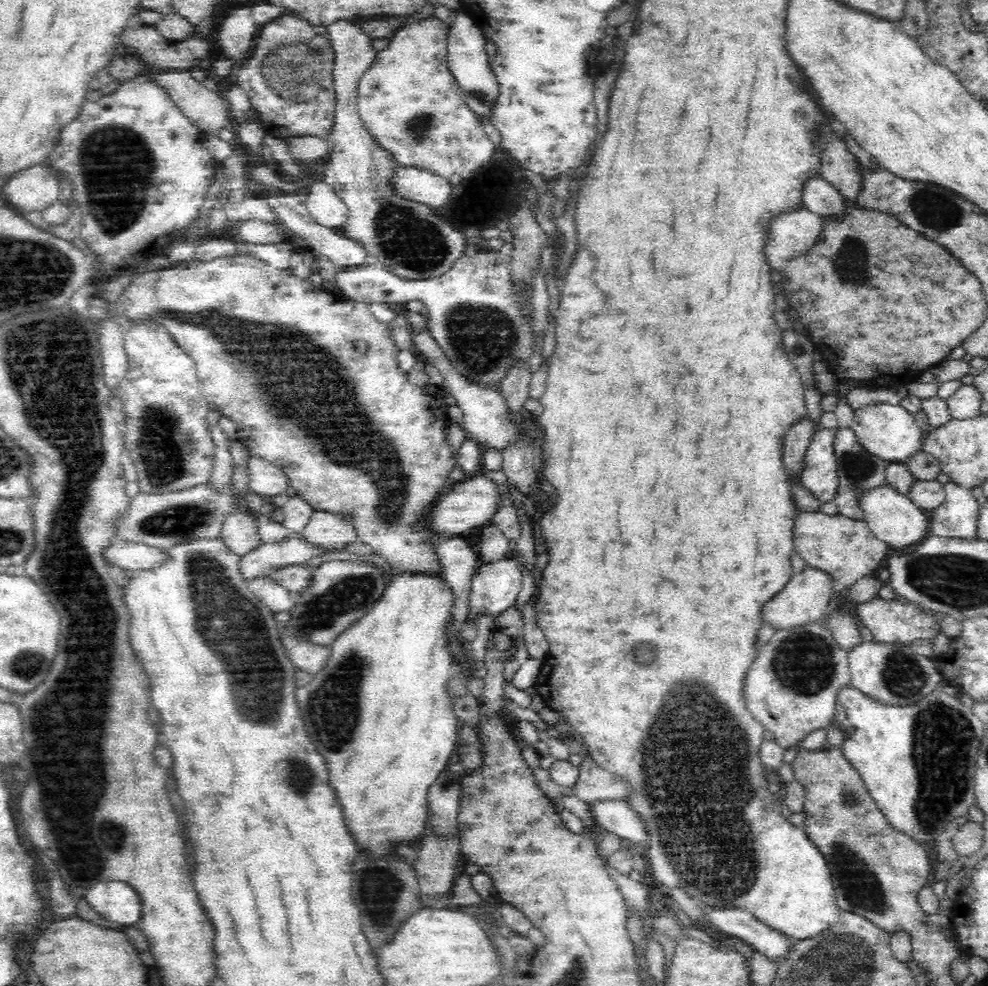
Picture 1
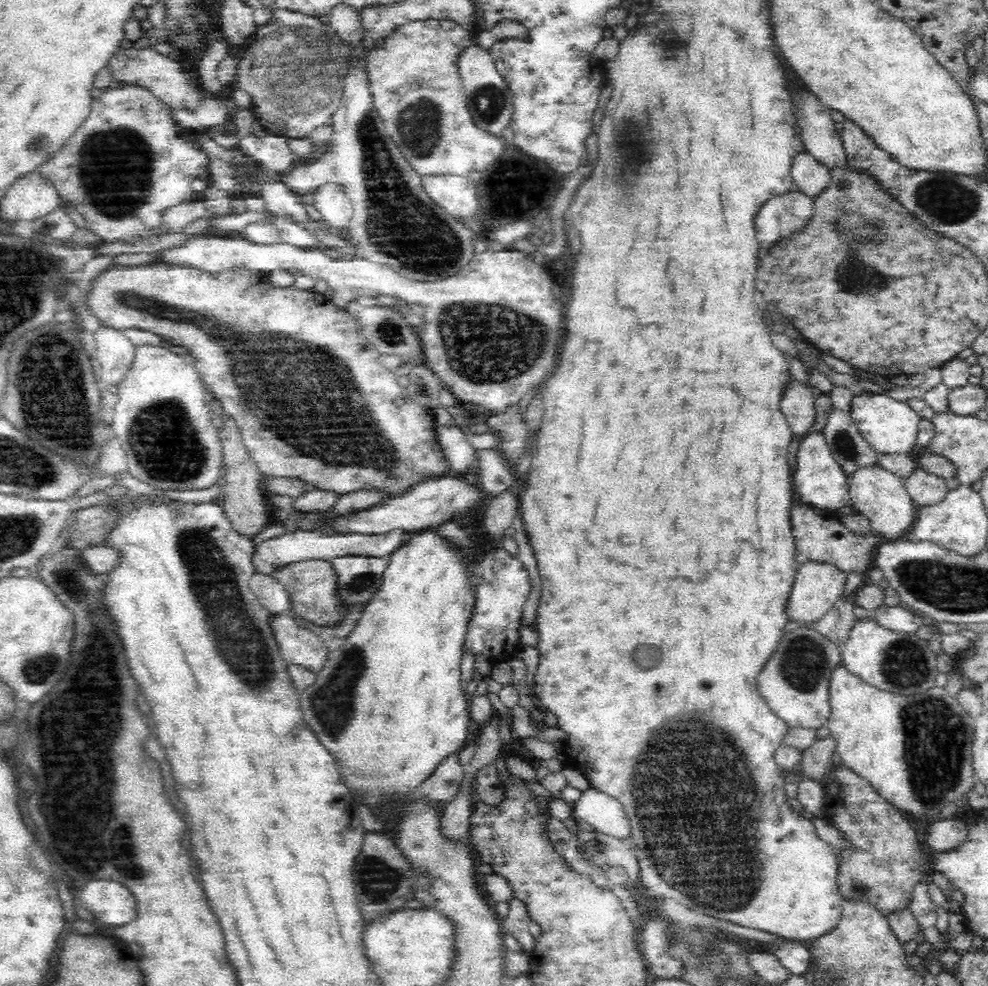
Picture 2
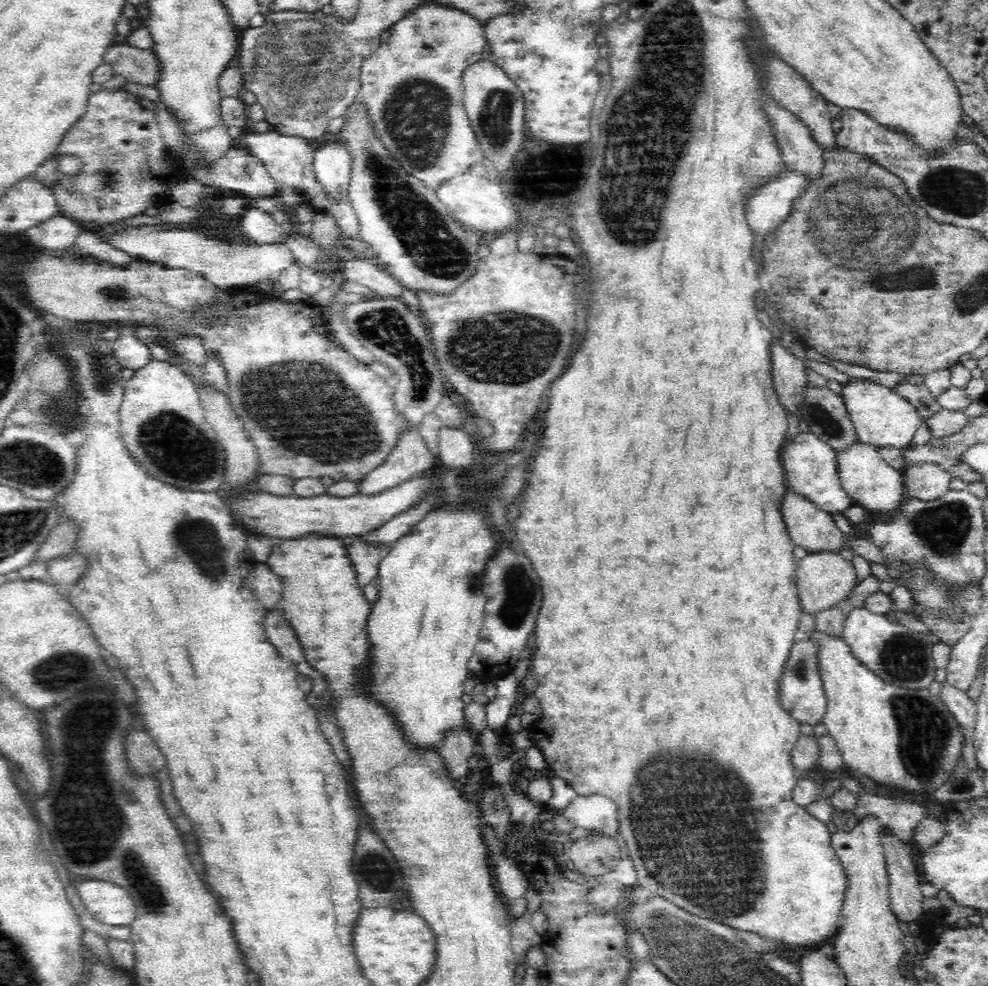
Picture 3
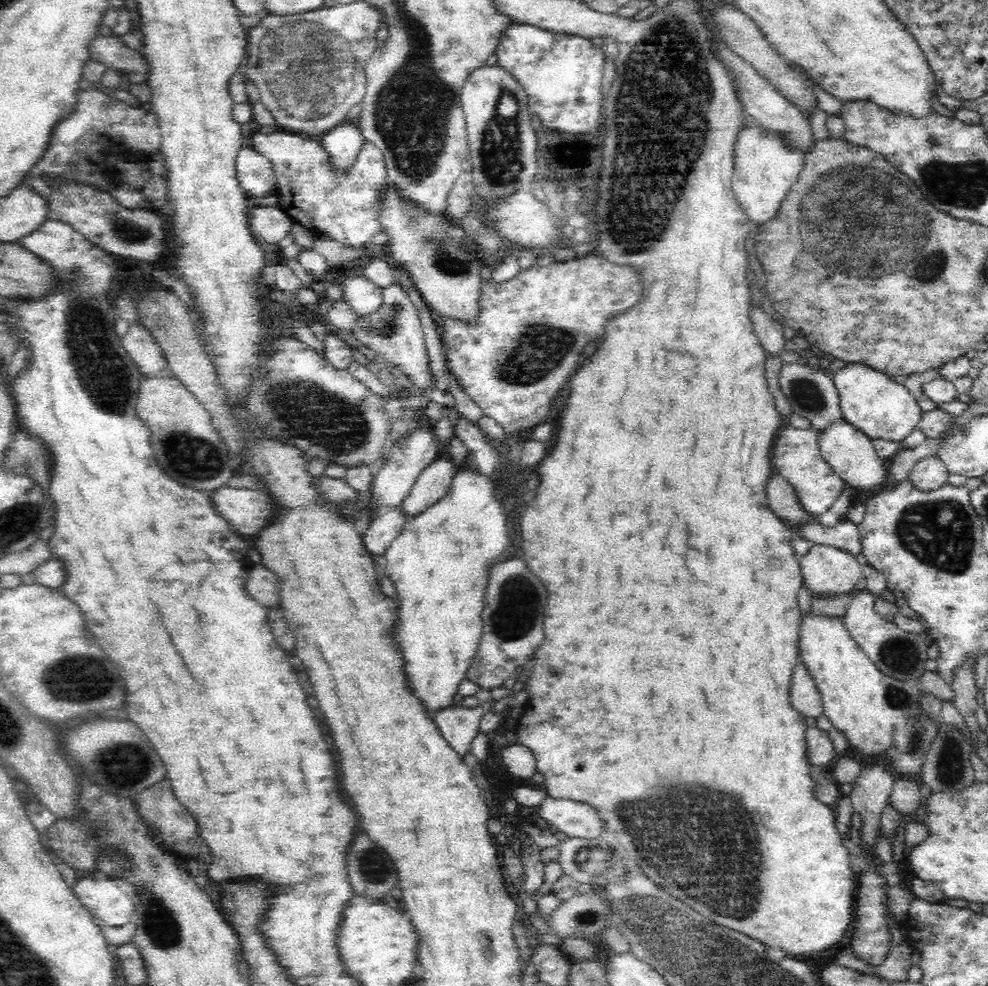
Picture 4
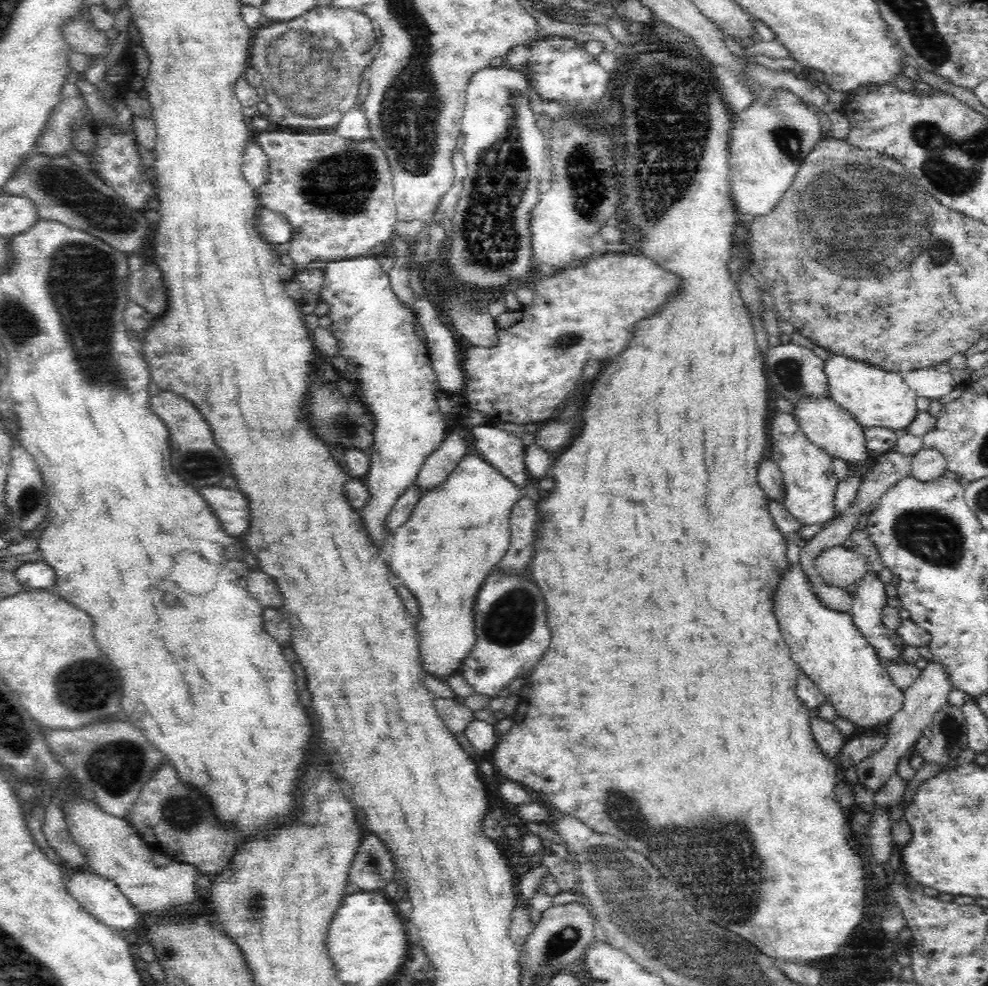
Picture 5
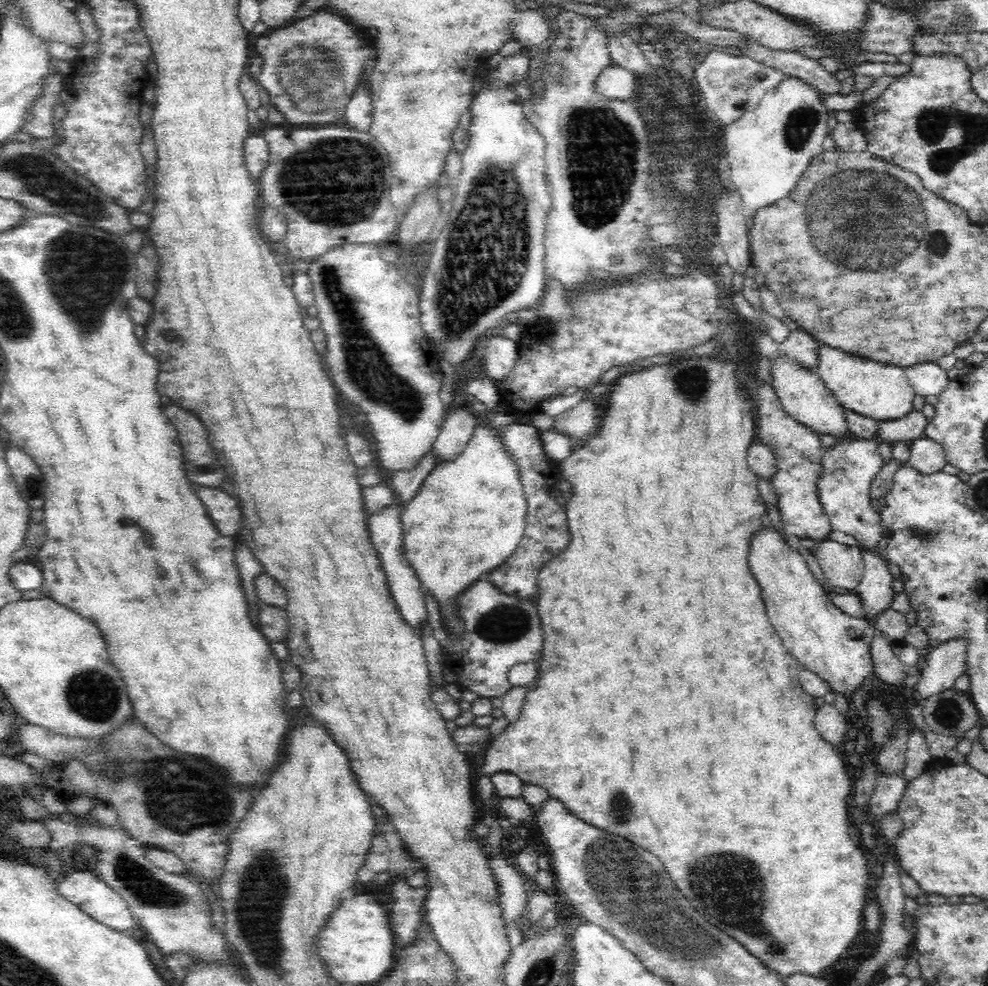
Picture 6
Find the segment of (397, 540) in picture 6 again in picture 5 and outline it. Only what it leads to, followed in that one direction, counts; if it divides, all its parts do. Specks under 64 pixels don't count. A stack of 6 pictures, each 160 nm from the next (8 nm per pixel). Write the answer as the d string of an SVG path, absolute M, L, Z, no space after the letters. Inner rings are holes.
M356 256L356 258L340 258L340 260L328 261L326 266L323 268L324 282L319 290L319 300L328 305L328 312L326 315L331 319L330 332L334 335L337 340L338 351L336 356L345 360L345 367L343 370L339 370L339 374L346 378L346 380L352 380L356 382L360 388L360 394L357 392L357 396L360 401L364 403L364 406L372 415L374 419L374 436L373 446L370 450L370 469L367 473L367 479L364 480L364 484L368 487L372 498L370 502L364 506L363 522L365 523L366 530L368 531L370 539L376 545L376 548L382 549L387 540L392 540L392 532L387 528L387 520L394 510L396 502L400 499L400 495L411 486L417 477L419 476L420 470L428 459L435 451L439 450L439 447L443 444L444 438L446 437L446 422L444 421L444 413L438 409L437 394L441 391L441 386L438 384L437 374L434 372L431 358L429 357L429 350L424 342L424 338L416 333L416 314L415 310L409 304L406 305L403 300L396 296L394 290L391 287L390 275L388 272L384 272L382 268L379 256Z

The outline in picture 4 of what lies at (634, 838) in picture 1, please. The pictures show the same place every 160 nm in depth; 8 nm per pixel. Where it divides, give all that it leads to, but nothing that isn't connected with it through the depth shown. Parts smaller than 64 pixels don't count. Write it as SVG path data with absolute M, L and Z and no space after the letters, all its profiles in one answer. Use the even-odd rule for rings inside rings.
M546 796L536 807L540 818L547 820L552 830L560 830L570 838L599 839L605 831L600 815L590 804Z

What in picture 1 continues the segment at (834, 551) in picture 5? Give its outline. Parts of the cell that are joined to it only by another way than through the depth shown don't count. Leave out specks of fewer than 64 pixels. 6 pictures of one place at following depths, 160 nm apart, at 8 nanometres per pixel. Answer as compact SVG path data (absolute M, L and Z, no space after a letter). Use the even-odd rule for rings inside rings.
M808 567L802 573L794 573L790 582L763 608L763 619L778 631L808 623L820 622L822 614L827 613L828 602L834 596L834 577L823 569Z

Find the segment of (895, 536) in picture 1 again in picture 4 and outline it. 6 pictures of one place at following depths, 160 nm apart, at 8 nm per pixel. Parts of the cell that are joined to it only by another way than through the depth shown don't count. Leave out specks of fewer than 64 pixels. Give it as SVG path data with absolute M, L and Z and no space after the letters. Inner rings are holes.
M843 416L834 420L826 428L816 428L817 440L821 456L832 466L834 473L842 481L856 488L858 492L870 492L884 489L887 481L886 460L880 459L875 453L873 440L865 436L859 428L852 426Z

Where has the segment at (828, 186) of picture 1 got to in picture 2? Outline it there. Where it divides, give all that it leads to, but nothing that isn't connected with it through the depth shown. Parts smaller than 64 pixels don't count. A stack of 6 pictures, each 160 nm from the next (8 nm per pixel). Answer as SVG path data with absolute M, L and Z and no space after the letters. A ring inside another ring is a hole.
M807 150L799 152L792 159L793 184L810 197L818 196L830 182L830 168L824 166Z

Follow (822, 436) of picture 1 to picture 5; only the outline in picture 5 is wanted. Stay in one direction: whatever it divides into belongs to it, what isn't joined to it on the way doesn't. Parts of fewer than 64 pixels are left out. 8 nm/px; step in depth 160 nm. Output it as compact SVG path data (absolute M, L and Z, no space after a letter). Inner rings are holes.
M777 408L768 424L770 424L770 432L767 433L770 439L768 458L772 459L783 473L783 506L802 523L802 526L814 524L826 526L835 518L834 490L839 482L834 475L831 457L804 435L793 414Z

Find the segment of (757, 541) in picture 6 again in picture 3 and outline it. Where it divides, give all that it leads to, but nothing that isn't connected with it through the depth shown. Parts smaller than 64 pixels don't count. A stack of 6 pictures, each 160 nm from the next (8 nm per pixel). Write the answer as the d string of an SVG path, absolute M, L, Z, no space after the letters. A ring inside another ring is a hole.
M814 629L807 637L818 647L818 670L827 698L827 712L822 722L836 740L845 762L844 767L902 792L928 792L932 797L932 792L946 782L944 778L956 766L964 744L963 729L952 717L944 701L938 695L932 695L928 689L912 690L882 680L852 654L852 649L842 636L836 637Z

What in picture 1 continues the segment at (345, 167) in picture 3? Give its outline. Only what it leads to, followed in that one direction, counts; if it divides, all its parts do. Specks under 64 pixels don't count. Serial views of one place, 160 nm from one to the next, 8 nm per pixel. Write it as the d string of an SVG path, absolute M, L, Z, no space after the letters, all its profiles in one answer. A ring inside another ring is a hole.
M315 180L309 186L305 205L313 219L328 228L344 226L349 217L347 204L336 194L334 187L324 180Z

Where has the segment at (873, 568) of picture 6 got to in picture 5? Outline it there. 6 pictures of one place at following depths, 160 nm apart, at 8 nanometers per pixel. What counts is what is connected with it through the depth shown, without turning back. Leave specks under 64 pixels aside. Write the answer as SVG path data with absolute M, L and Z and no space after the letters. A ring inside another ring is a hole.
M870 569L859 580L853 592L851 615L856 628L876 649L881 662L900 658L900 650L904 644L897 631L890 630L881 621L881 610L887 605L885 584L878 573L870 573Z

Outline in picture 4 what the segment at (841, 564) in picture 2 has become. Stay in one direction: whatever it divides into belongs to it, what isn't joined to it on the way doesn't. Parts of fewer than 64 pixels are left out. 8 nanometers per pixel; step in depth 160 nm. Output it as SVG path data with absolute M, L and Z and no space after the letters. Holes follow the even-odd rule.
M776 472L772 473L770 479L766 481L766 494L768 494L770 509L785 522L815 520L801 508L794 487Z

